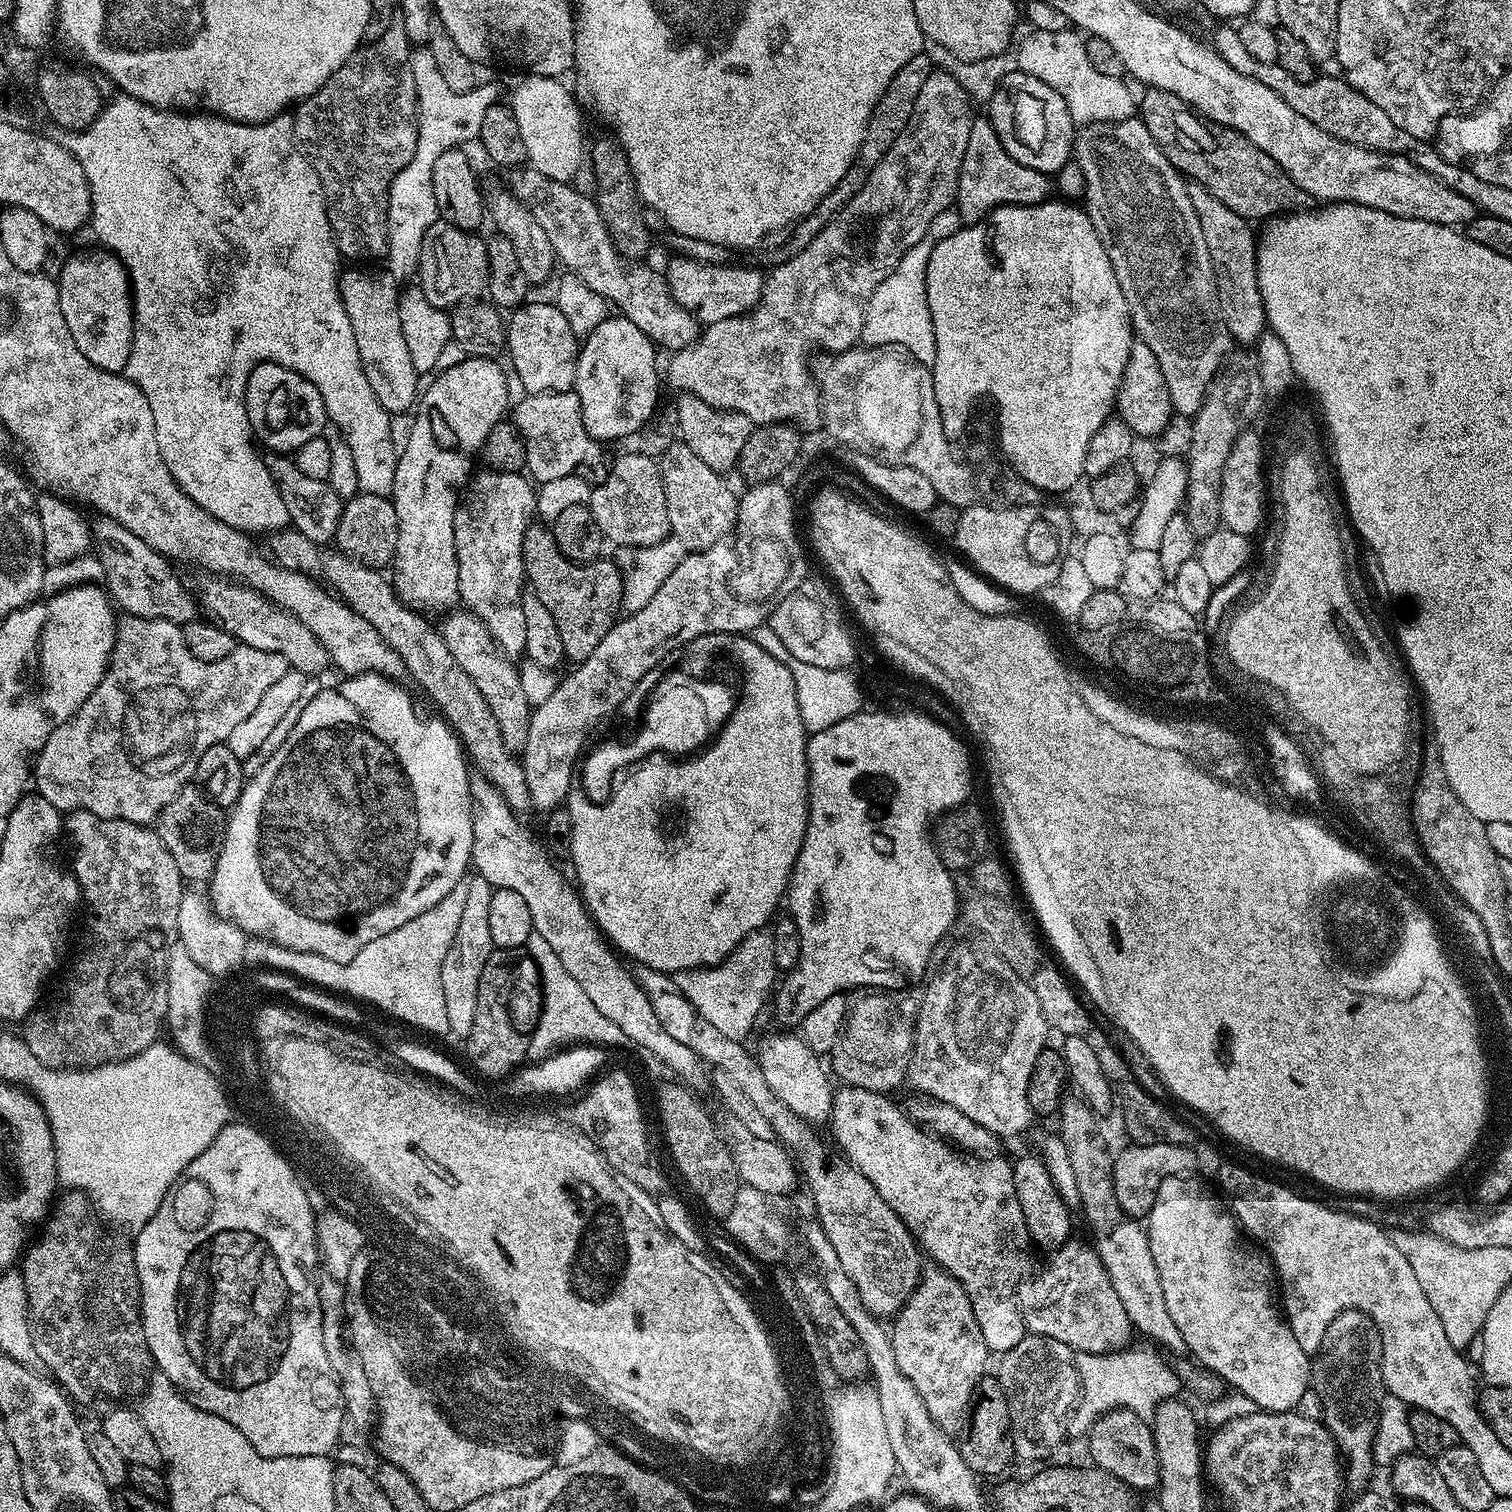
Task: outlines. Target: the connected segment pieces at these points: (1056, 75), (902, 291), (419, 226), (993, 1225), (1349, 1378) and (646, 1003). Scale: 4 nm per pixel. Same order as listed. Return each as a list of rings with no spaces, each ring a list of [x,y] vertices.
[[[1067,30],[1060,33],[1044,33],[1033,31],[1019,44],[1015,49],[1016,64],[1015,67],[1021,72],[1028,75],[1034,75],[1041,82],[1051,89],[1056,90],[1062,96],[1066,107],[1073,116],[1073,122],[1077,126],[1091,126],[1093,124],[1113,124],[1119,120],[1131,120],[1134,116],[1134,98],[1132,102],[1132,92],[1123,83],[1125,82],[1118,76],[1107,76],[1101,74],[1099,70],[1090,62],[1089,56],[1086,54],[1086,46],[1084,45],[1085,37],[1079,31]]]
[[[950,207],[938,214],[930,222],[926,234],[910,250],[906,250],[900,259],[900,266],[874,290],[868,303],[862,340],[868,346],[895,346],[908,353],[919,364],[931,366],[936,357],[934,342],[934,322],[930,318],[930,306],[926,298],[926,266],[930,262],[930,254],[938,242],[950,238],[962,227],[960,213]]]
[[[416,46],[411,49],[410,63],[412,77],[416,83],[416,103],[418,105],[418,131],[420,137],[414,150],[414,158],[394,178],[392,189],[388,191],[388,254],[387,267],[401,268],[404,272],[415,273],[420,266],[422,238],[436,219],[438,213],[434,202],[432,171],[434,162],[442,153],[451,148],[467,145],[467,140],[475,141],[482,130],[482,118],[492,104],[501,99],[500,92],[492,84],[479,86],[454,94],[442,79],[438,66],[434,63],[431,47]]]
[[[844,1086],[841,1089],[841,1092],[839,1089],[832,1098],[830,1125],[832,1124],[832,1136],[836,1139],[837,1146],[844,1151],[841,1152],[843,1159],[860,1171],[872,1183],[874,1190],[878,1190],[878,1194],[882,1194],[886,1206],[890,1206],[890,1210],[894,1210],[894,1214],[898,1214],[898,1218],[904,1220],[912,1235],[916,1237],[919,1247],[925,1253],[928,1251],[932,1255],[931,1263],[943,1268],[944,1271],[948,1272],[949,1275],[953,1276],[961,1284],[964,1288],[964,1293],[970,1298],[970,1306],[974,1310],[974,1318],[978,1322],[978,1330],[986,1342],[989,1353],[1003,1354],[1009,1352],[1026,1334],[1058,1338],[1058,1342],[1066,1342],[1075,1353],[1102,1354],[1103,1352],[1119,1352],[1120,1349],[1127,1348],[1133,1343],[1132,1334],[1134,1336],[1134,1327],[1130,1320],[1130,1314],[1126,1314],[1126,1310],[1122,1306],[1122,1302],[1119,1300],[1118,1294],[1114,1291],[1114,1286],[1102,1266],[1100,1256],[1091,1243],[1079,1244],[1075,1238],[1069,1239],[1053,1251],[1056,1253],[1053,1254],[1052,1261],[1036,1276],[1036,1268],[1032,1265],[1032,1256],[1028,1253],[1030,1240],[1028,1223],[1024,1221],[1024,1211],[1016,1197],[1016,1183],[1014,1182],[1013,1165],[1011,1163],[1007,1164],[1004,1160],[996,1160],[997,1158],[988,1158],[981,1162],[979,1159],[969,1158],[967,1155],[961,1154],[951,1143],[945,1142],[939,1135],[933,1134],[927,1127],[917,1123],[915,1119],[912,1121],[891,1100],[893,1098],[891,1095],[851,1086]]]
[[[1348,1310],[1339,1318],[1332,1320],[1322,1338],[1320,1351],[1315,1353],[1314,1363],[1310,1368],[1310,1388],[1318,1394],[1322,1402],[1324,1415],[1322,1423],[1329,1434],[1336,1440],[1337,1449],[1342,1457],[1342,1480],[1355,1490],[1364,1490],[1369,1487],[1368,1479],[1374,1469],[1372,1447],[1376,1441],[1376,1426],[1378,1423],[1378,1399],[1376,1400],[1375,1384],[1380,1374],[1380,1332],[1372,1320],[1362,1318],[1356,1310]]]
[[[473,775],[470,783],[474,826],[471,867],[475,875],[486,878],[493,889],[514,890],[514,894],[519,894],[526,901],[533,933],[546,938],[550,950],[558,954],[558,962],[566,966],[566,974],[570,974],[570,978],[582,986],[586,998],[590,998],[590,1002],[594,1002],[594,1006],[598,1006],[598,1010],[602,1010],[602,1014],[606,1014],[606,1018],[610,1018],[622,1034],[626,1034],[629,1045],[646,1050],[649,1057],[657,1056],[676,1075],[673,1077],[685,1081],[698,1079],[702,1069],[700,1056],[694,1054],[690,1046],[684,1046],[666,1034],[662,1022],[658,1022],[658,1014],[654,1014],[654,1006],[650,1006],[650,998],[640,989],[635,975],[620,965],[621,957],[596,927],[570,880],[568,885],[567,878],[551,864],[553,861],[546,855],[537,837],[535,840],[516,817],[519,816],[517,809],[510,807],[504,795],[483,776]]]

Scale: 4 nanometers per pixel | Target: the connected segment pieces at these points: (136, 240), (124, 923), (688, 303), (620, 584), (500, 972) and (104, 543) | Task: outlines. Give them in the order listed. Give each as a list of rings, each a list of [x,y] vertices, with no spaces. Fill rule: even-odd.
[[[116,94],[100,109],[98,118],[83,132],[67,137],[67,151],[80,163],[84,177],[88,179],[88,189],[92,199],[90,229],[101,240],[103,247],[115,256],[128,269],[128,278],[132,286],[132,317],[134,334],[132,349],[126,375],[134,380],[141,390],[146,390],[150,398],[158,402],[164,420],[184,420],[196,436],[188,440],[192,448],[163,448],[161,452],[184,452],[184,456],[196,456],[192,464],[172,464],[169,470],[172,477],[182,485],[185,494],[198,506],[202,506],[211,516],[216,516],[232,528],[247,530],[249,533],[264,532],[268,528],[268,508],[256,500],[248,500],[248,448],[240,444],[240,424],[242,428],[242,397],[250,374],[260,364],[281,364],[294,370],[302,378],[309,380],[322,396],[328,419],[334,425],[342,426],[345,445],[354,456],[355,470],[358,473],[359,491],[379,496],[391,495],[394,474],[397,470],[398,446],[394,444],[392,434],[392,416],[378,402],[370,390],[362,362],[358,358],[358,342],[354,342],[354,330],[350,330],[350,318],[346,318],[344,303],[340,301],[338,283],[338,253],[336,239],[332,237],[328,211],[324,201],[324,191],[318,174],[312,169],[304,153],[296,146],[296,135],[292,132],[292,116],[281,114],[264,124],[241,124],[234,120],[225,120],[223,116],[211,114],[185,114],[180,110],[161,110],[152,108],[132,96]],[[160,392],[168,400],[160,400]]]
[[[77,808],[69,813],[66,816],[66,830],[72,834],[72,844],[74,846],[74,850],[72,852],[72,868],[74,879],[78,885],[78,896],[82,901],[82,908],[84,904],[84,908],[88,911],[88,917],[84,920],[84,932],[88,935],[88,945],[85,946],[84,949],[80,952],[80,957],[77,958],[76,961],[72,964],[72,973],[68,976],[68,981],[64,984],[64,993],[61,994],[60,997],[57,998],[56,1004],[48,1004],[43,1008],[43,1006],[37,1007],[35,1011],[33,1011],[30,1017],[30,1025],[32,1024],[32,1028],[28,1028],[26,1030],[23,1029],[22,1035],[25,1041],[27,1041],[30,1046],[32,1053],[34,1054],[34,1058],[38,1058],[42,1061],[46,1066],[50,1066],[51,1068],[79,1068],[81,1066],[95,1066],[97,1064],[107,1064],[113,1060],[128,1060],[134,1054],[141,1052],[142,1050],[146,1050],[151,1044],[157,1043],[161,1039],[160,1036],[160,1027],[161,1030],[165,1027],[167,1021],[167,968],[168,968],[168,956],[169,949],[173,944],[177,943],[178,940],[178,910],[180,909],[180,903],[182,902],[182,898],[184,897],[184,893],[186,891],[186,881],[183,876],[180,875],[180,871],[178,870],[178,865],[174,862],[174,858],[170,858],[170,850],[166,850],[165,844],[162,842],[159,833],[156,832],[155,829],[148,827],[147,825],[140,825],[136,823],[132,823],[129,820],[124,819],[102,819],[98,814],[94,814],[93,812],[87,812],[84,808]]]
[[[676,256],[668,264],[666,281],[676,303],[691,312],[701,325],[722,322],[731,316],[742,316],[752,311],[760,301],[765,277],[756,268],[739,268],[735,262],[707,264]]]
[[[529,527],[524,535],[524,575],[531,591],[542,598],[542,606],[550,610],[554,618],[554,626],[558,626],[560,641],[564,647],[564,656],[572,659],[572,662],[579,662],[590,658],[594,654],[594,646],[606,638],[606,634],[612,629],[612,625],[618,619],[617,610],[622,604],[622,593],[624,591],[624,578],[621,571],[611,559],[597,558],[587,562],[577,562],[566,559],[558,550],[556,539],[552,537],[551,531],[547,527]]]
[[[496,950],[486,962],[482,970],[482,978],[478,982],[478,1010],[474,1010],[474,1026],[467,1036],[471,1043],[473,1060],[484,1071],[501,1073],[506,1070],[514,1073],[528,1060],[528,1047],[532,1035],[526,1028],[512,1028],[506,1020],[502,1000],[514,998],[508,994],[520,992],[542,992],[540,969],[524,950]]]
[[[97,515],[95,519],[90,524],[94,548],[102,562],[107,595],[114,601],[115,607],[130,616],[173,620],[181,626],[193,619],[192,600],[179,574],[171,568],[173,565],[159,552],[146,546],[142,538],[130,534],[126,526],[114,522],[114,518]]]

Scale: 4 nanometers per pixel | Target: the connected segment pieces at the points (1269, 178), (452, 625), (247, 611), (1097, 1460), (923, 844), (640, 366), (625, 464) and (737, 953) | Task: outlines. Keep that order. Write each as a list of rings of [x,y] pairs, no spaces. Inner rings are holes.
[[[1148,88],[1144,92],[1141,102],[1140,99],[1138,102],[1140,119],[1167,161],[1180,175],[1210,190],[1214,198],[1240,217],[1256,222],[1256,219],[1272,214],[1301,211],[1300,202],[1312,202],[1311,197],[1265,151],[1259,150],[1242,133],[1224,125],[1209,126],[1169,91]]]
[[[452,610],[443,617],[444,628],[442,635],[450,654],[454,654],[454,662],[470,674],[470,682],[478,686],[482,698],[486,700],[486,706],[490,708],[490,714],[494,716],[494,722],[498,722],[498,734],[502,736],[502,742],[513,754],[523,753],[526,746],[526,734],[530,730],[530,718],[532,708],[530,697],[526,690],[522,690],[521,669],[515,668],[513,661],[505,656],[494,642],[490,630],[478,619],[474,613],[467,610]]]
[[[204,578],[200,584],[200,596],[204,599],[204,608],[220,627],[225,628],[231,636],[240,644],[249,644],[260,650],[270,650],[274,654],[282,654],[282,658],[288,660],[289,665],[301,674],[307,672],[320,672],[324,667],[329,667],[328,651],[318,642],[316,635],[297,616],[283,609],[278,604],[272,603],[261,592],[255,592],[243,582],[237,582],[231,578]]]
[[[1115,1408],[1096,1419],[1092,1429],[1086,1433],[1087,1440],[1091,1463],[1095,1467],[1114,1474],[1114,1478],[1126,1482],[1133,1490],[1155,1489],[1159,1485],[1158,1450],[1154,1446],[1151,1423],[1145,1417],[1128,1408]]]
[[[871,710],[856,712],[852,717],[835,722],[829,729],[811,733],[806,745],[806,762],[808,763],[808,829],[798,858],[792,867],[792,877],[788,880],[786,893],[786,908],[788,904],[789,910],[792,911],[792,920],[796,923],[794,936],[800,946],[800,959],[794,968],[786,972],[774,992],[776,1020],[780,1026],[803,1025],[806,1014],[810,1014],[810,1010],[817,1008],[822,1001],[833,996],[835,992],[847,993],[848,988],[900,988],[903,984],[918,979],[927,970],[928,959],[931,958],[936,943],[951,930],[952,923],[956,918],[958,919],[956,884],[952,881],[955,879],[934,847],[934,840],[930,835],[930,829],[933,827],[932,816],[943,817],[948,814],[948,804],[956,804],[956,800],[964,802],[964,792],[974,792],[974,782],[972,782],[974,772],[964,764],[964,752],[960,752],[960,743],[952,740],[951,734],[944,732],[944,728],[936,728],[936,724],[928,724],[928,720],[920,716],[890,718],[875,716]]]
[[[612,314],[596,329],[583,337],[580,357],[576,359],[574,391],[586,430],[597,442],[619,442],[631,432],[639,432],[656,408],[662,376],[656,373],[657,345],[634,322]]]
[[[642,454],[617,455],[616,465],[608,472],[604,484],[600,484],[592,492],[590,507],[594,514],[594,522],[598,522],[598,530],[605,541],[615,543],[621,548],[654,547],[670,536],[672,526],[666,506],[666,490],[664,479],[660,473],[659,463],[653,457]]]
[[[768,930],[751,932],[746,938],[742,938],[739,946],[720,964],[675,973],[678,990],[692,1003],[694,1010],[698,1010],[702,1018],[706,1018],[706,1022],[714,1025],[714,1030],[726,1034],[726,1038],[747,1041],[746,1038],[751,1034],[764,1003],[767,1000],[769,1003],[770,993],[778,980],[774,958],[776,943]]]

